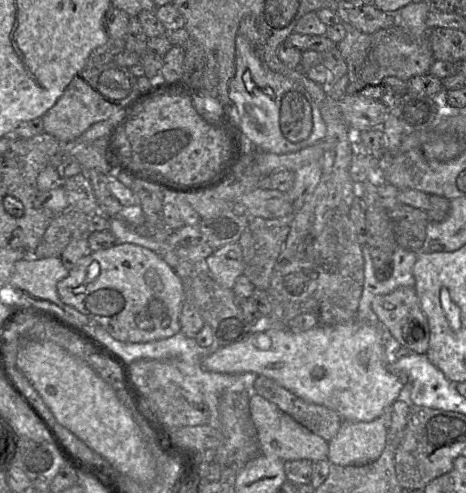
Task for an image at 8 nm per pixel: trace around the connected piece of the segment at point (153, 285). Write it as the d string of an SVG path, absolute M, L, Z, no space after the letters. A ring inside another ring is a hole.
M118 243L92 251L57 283L57 293L63 303L84 314L121 342L146 343L180 332L184 284L162 257L139 245Z

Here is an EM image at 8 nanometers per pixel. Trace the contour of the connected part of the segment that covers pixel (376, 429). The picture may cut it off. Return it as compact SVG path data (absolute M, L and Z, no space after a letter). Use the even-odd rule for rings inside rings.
M383 417L370 422L343 421L337 434L328 442L331 464L366 465L376 461L387 444Z

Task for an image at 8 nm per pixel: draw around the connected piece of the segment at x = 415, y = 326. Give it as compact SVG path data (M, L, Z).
M402 286L391 293L375 296L371 309L383 329L402 347L426 354L429 326L414 287Z

